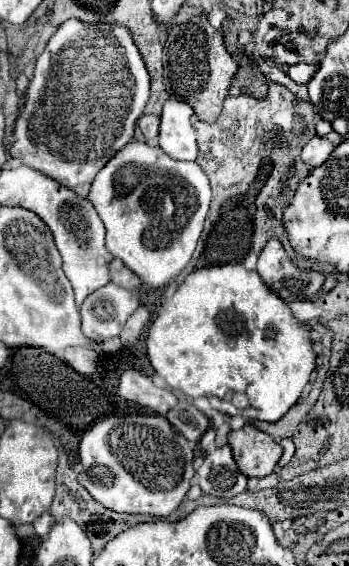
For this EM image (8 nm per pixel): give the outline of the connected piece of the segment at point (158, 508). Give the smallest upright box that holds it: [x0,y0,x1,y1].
[79,416,195,516]

